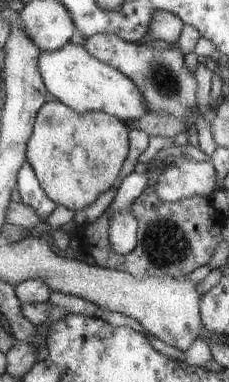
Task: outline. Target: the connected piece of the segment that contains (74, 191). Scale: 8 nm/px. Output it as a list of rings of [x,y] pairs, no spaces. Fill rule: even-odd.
[[[56,99],[49,100],[39,110],[26,160],[56,206],[79,211],[118,184],[130,150],[127,132],[125,123],[115,116],[100,111],[76,112]]]

